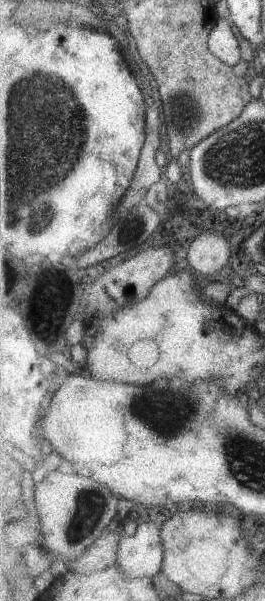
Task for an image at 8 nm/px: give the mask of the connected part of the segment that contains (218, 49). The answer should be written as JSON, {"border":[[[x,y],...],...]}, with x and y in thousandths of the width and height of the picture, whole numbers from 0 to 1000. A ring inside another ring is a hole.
{"border":[[[834,30],[815,38],[789,63],[789,78],[800,90],[811,90],[830,100],[842,100],[860,110],[891,110],[913,100],[913,83],[906,70],[875,47],[868,32]]]}

